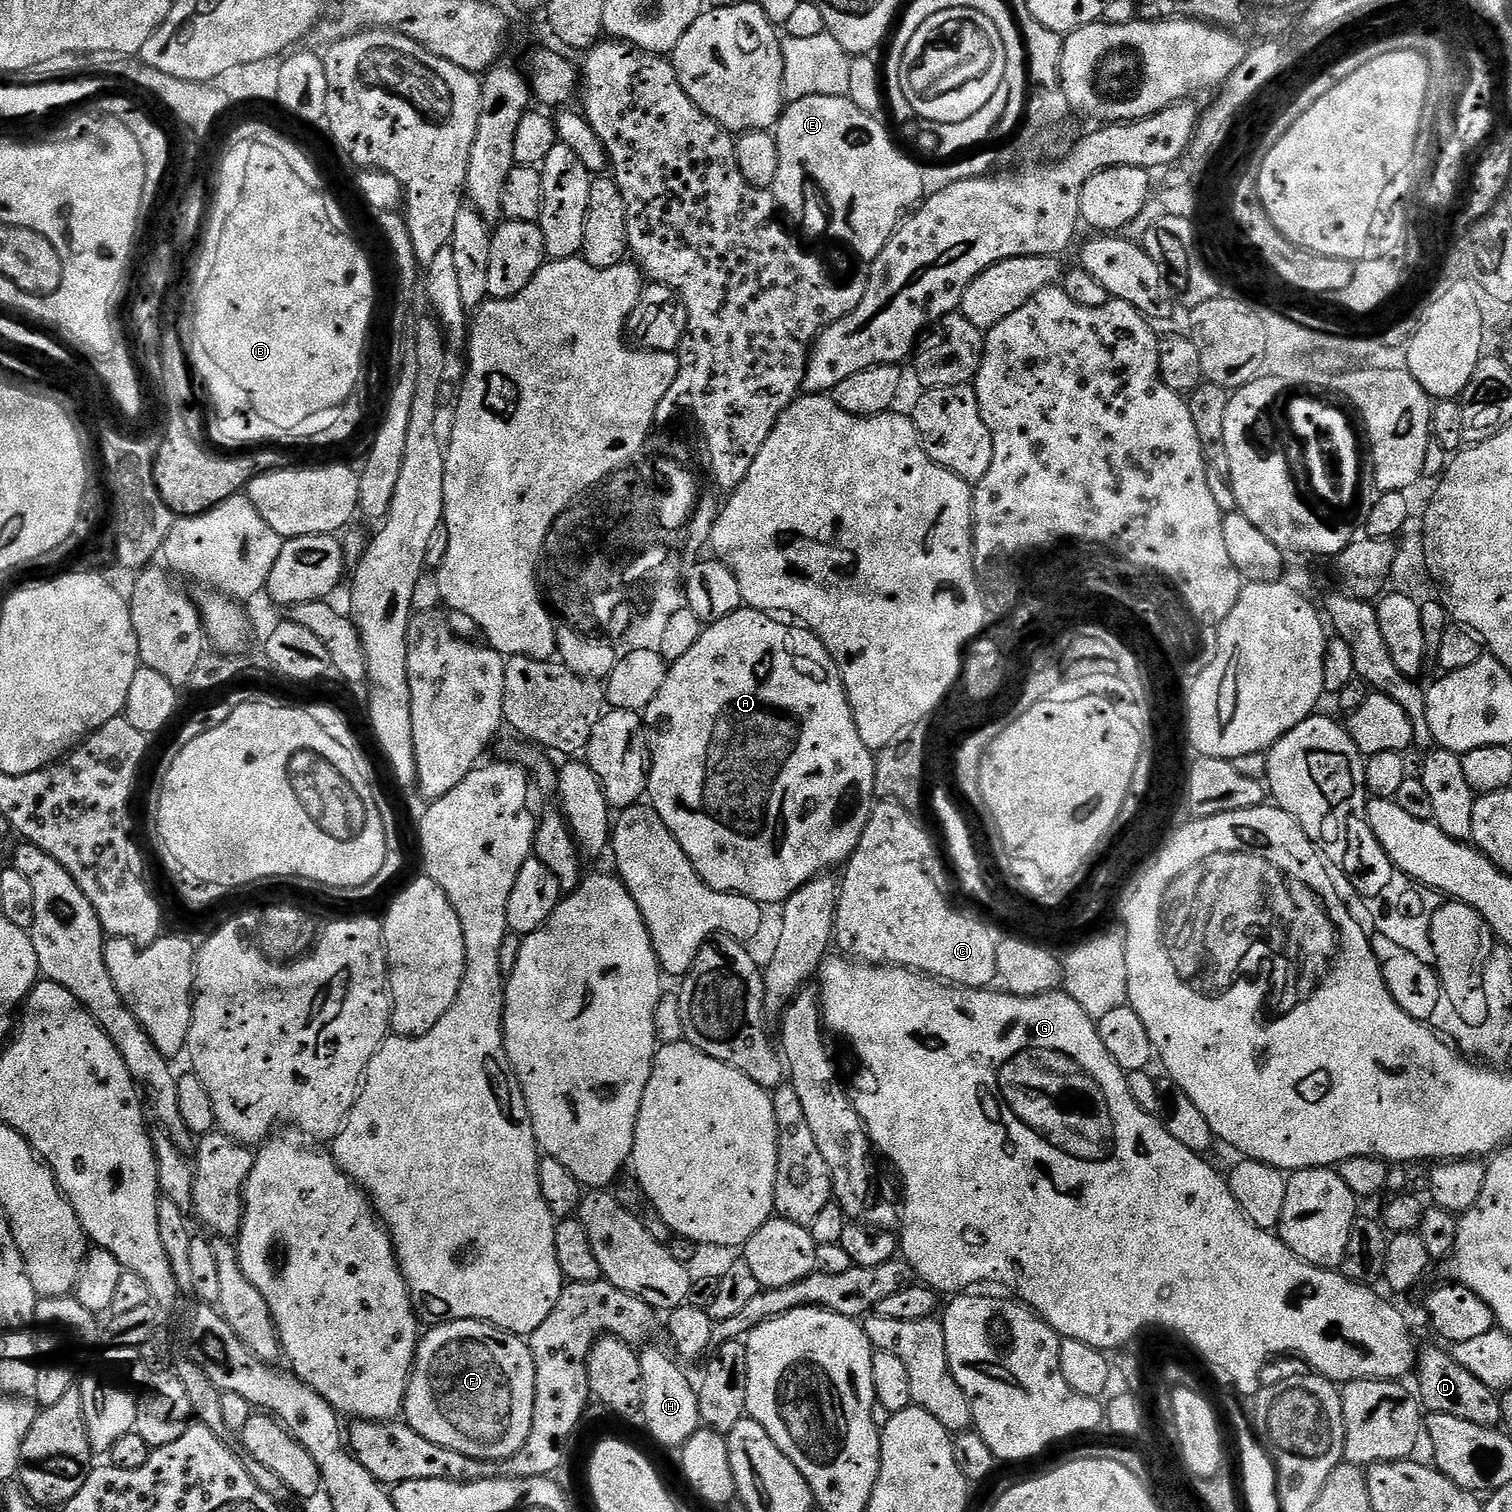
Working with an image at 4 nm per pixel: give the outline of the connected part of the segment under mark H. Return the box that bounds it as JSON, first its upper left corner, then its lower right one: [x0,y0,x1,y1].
[639,1347,702,1450]

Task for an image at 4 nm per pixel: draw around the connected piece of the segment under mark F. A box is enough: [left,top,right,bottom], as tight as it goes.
[403,1320,536,1462]

